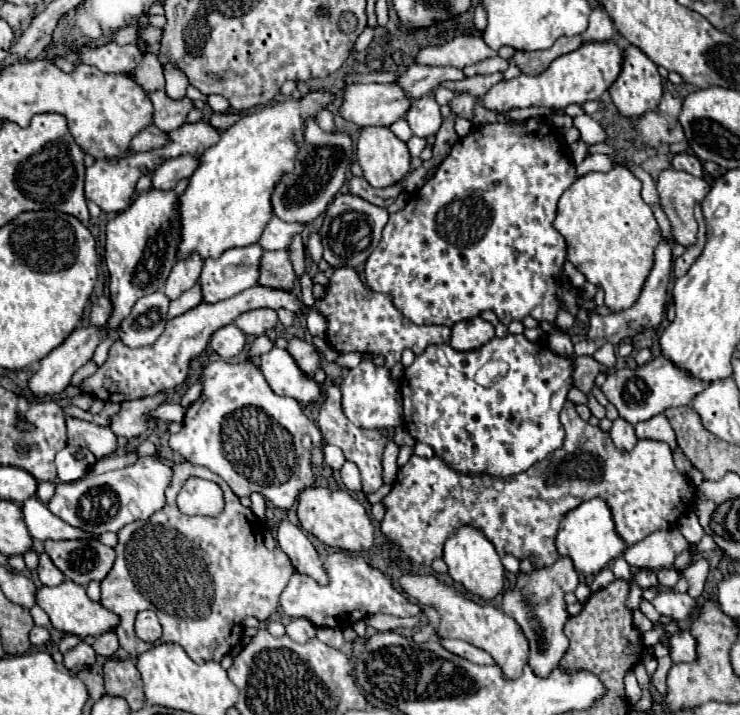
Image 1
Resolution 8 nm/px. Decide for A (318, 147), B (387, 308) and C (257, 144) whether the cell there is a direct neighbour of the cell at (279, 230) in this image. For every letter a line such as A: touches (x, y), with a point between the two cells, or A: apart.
A: touches (290, 222)
B: apart
C: touches (264, 229)

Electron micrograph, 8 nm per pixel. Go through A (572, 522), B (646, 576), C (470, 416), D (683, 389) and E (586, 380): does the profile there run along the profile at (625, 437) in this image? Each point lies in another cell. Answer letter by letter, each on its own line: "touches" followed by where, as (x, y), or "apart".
A: apart
B: apart
C: apart
D: touches (625, 420)
E: apart

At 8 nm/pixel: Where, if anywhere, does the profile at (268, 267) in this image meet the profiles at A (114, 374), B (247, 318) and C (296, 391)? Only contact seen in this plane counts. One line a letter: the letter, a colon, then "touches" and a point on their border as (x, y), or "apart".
A: touches (274, 288)
B: apart
C: apart

